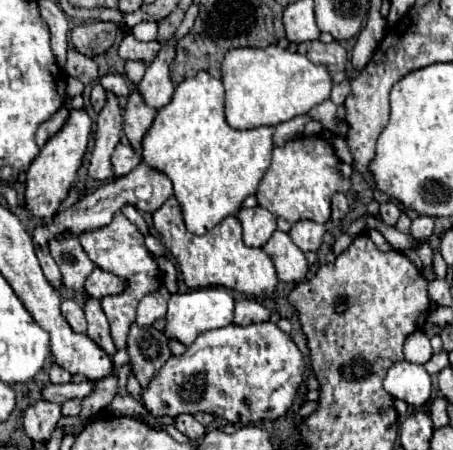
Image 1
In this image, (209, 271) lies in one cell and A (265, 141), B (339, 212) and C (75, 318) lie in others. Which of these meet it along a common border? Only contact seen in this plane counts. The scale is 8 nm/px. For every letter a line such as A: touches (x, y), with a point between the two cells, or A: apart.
A: touches (185, 224)
B: apart
C: apart

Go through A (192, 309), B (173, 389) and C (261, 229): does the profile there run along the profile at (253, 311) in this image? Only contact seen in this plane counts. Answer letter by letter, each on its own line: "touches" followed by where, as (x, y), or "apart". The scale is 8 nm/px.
A: touches (233, 312)
B: touches (252, 323)
C: apart

